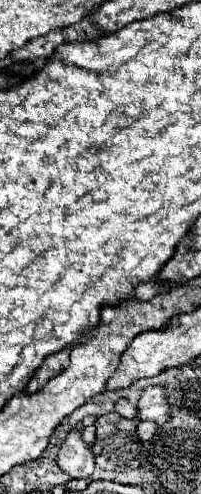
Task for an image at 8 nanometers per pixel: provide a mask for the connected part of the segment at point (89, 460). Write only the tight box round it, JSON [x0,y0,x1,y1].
[57,428,95,478]

